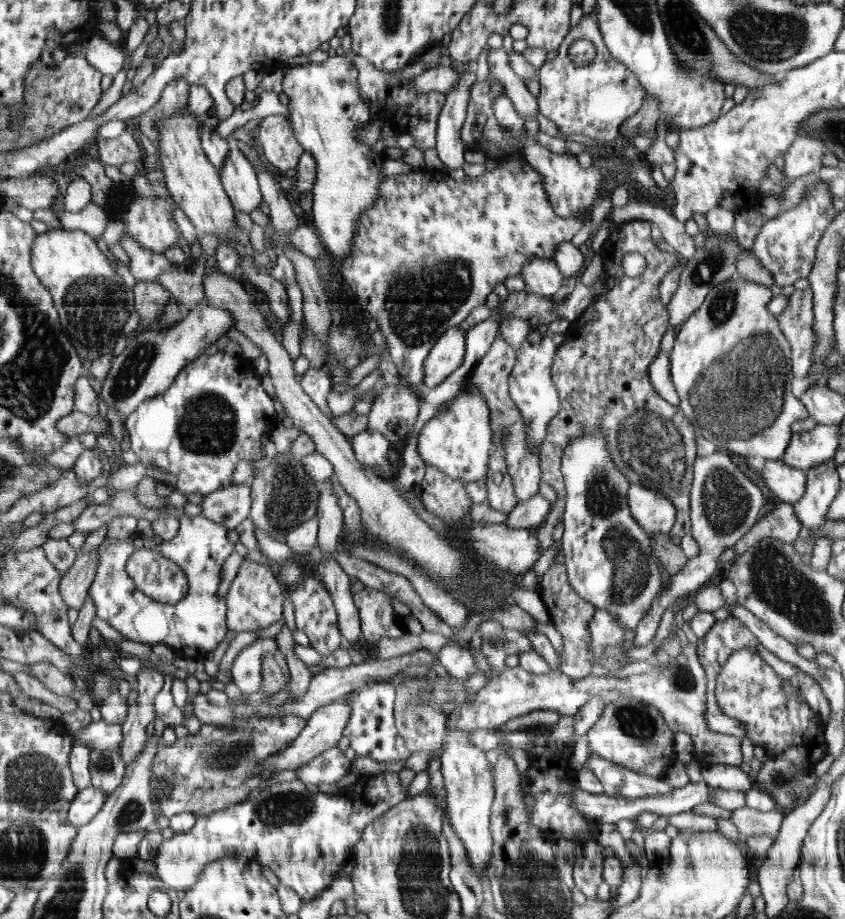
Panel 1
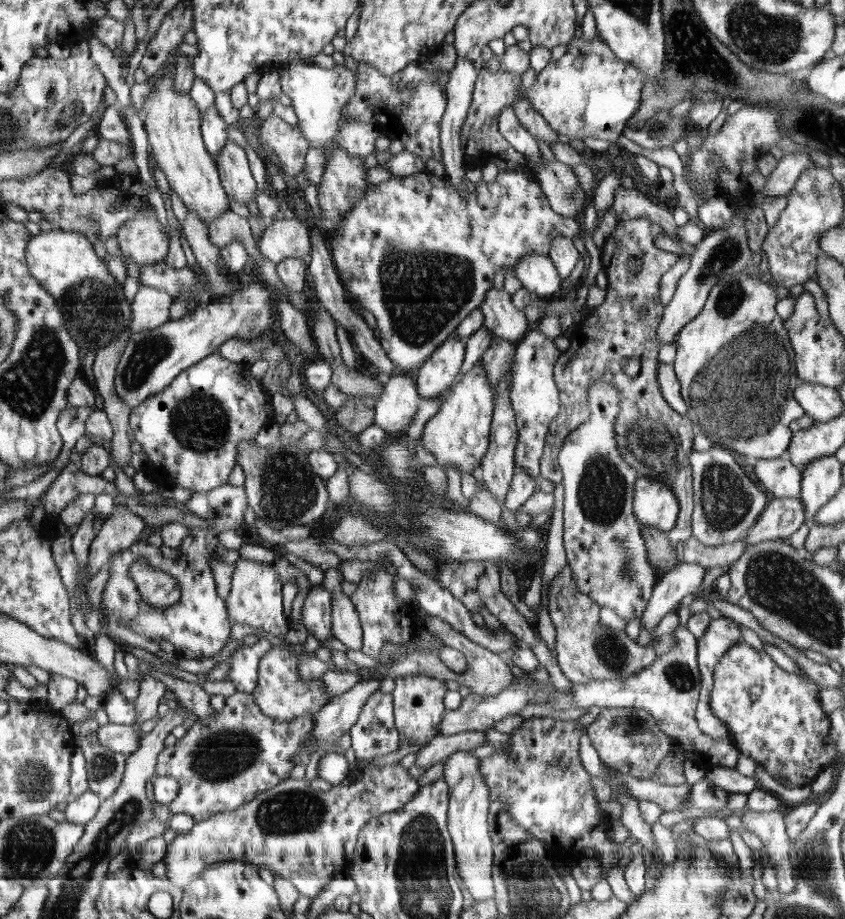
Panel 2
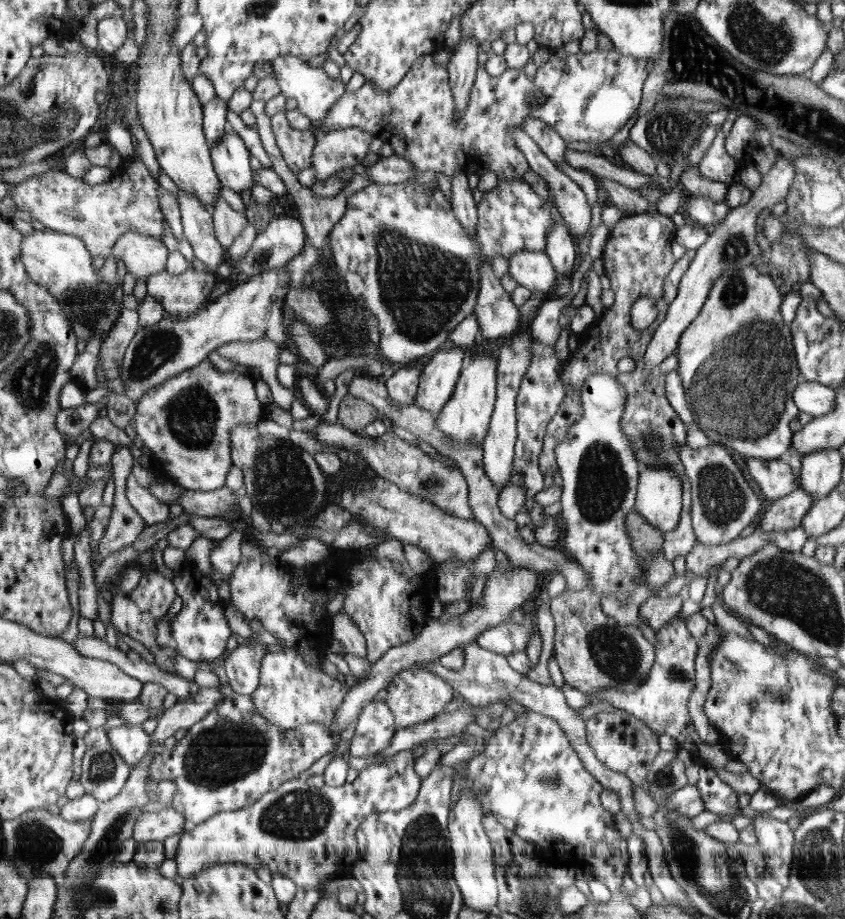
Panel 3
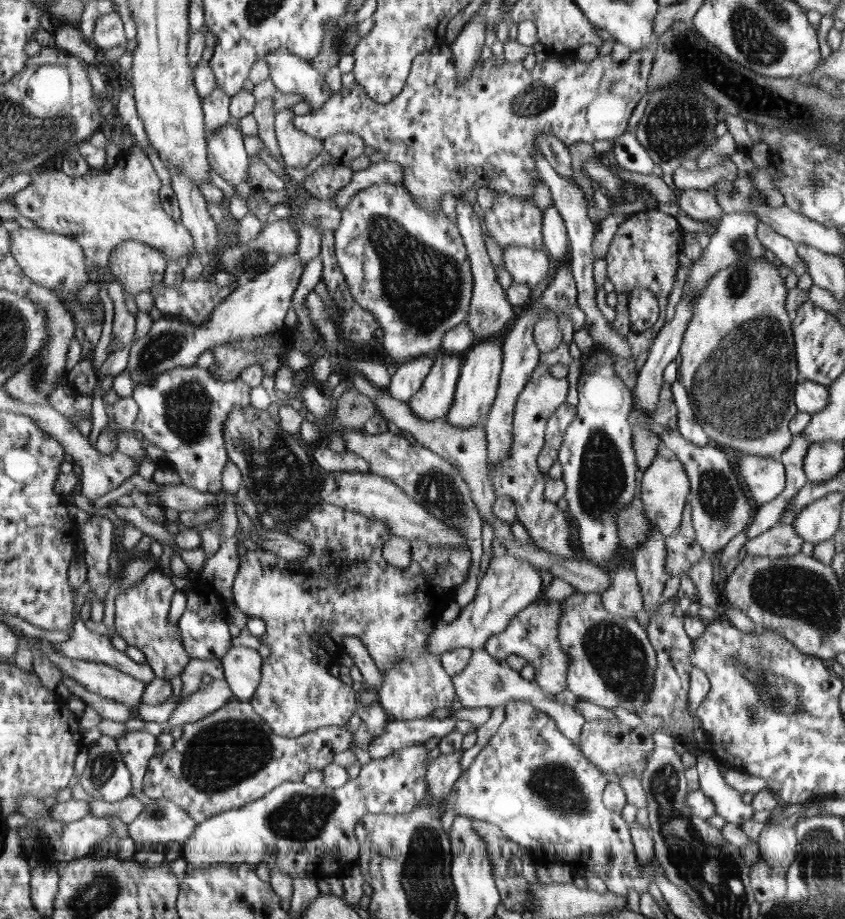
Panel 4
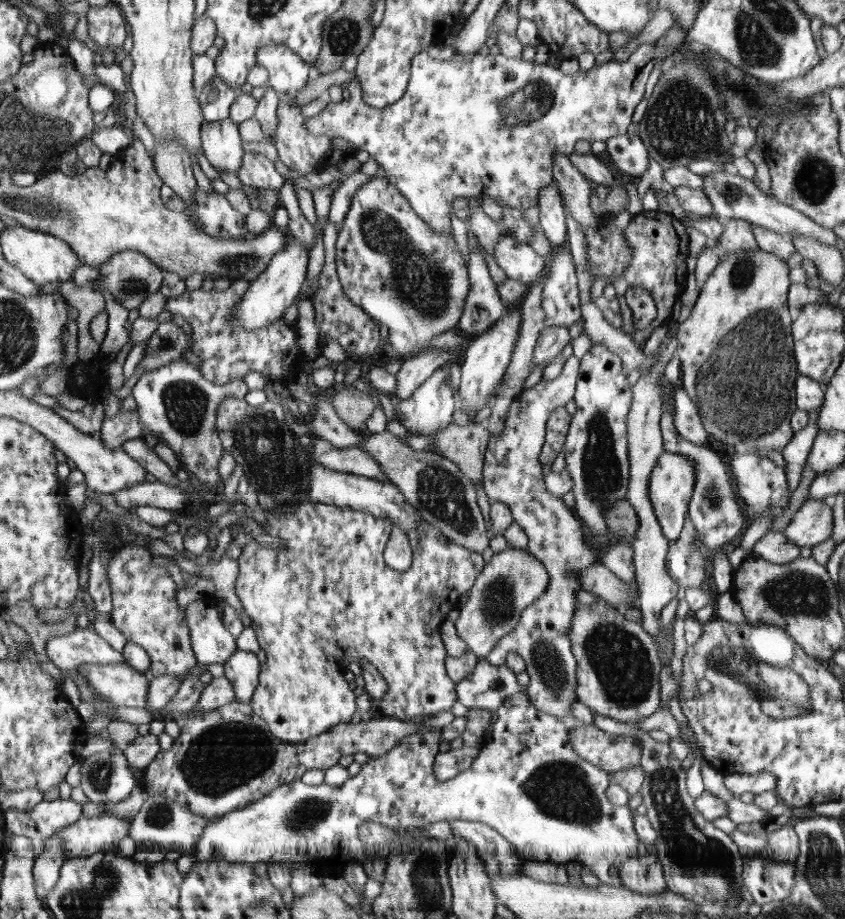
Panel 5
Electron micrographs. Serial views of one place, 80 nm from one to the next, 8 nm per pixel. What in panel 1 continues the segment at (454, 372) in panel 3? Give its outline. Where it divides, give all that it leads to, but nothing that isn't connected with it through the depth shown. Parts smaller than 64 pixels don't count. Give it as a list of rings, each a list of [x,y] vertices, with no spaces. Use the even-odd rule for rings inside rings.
[[[459,326],[448,330],[439,338],[426,358],[424,384],[426,388],[438,386],[464,362],[467,354],[467,335]]]

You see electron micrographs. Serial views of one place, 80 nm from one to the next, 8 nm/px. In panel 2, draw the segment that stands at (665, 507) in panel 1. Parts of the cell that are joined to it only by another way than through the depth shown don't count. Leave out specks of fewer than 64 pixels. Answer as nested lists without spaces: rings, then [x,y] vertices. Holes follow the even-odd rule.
[[[642,476],[635,480],[634,514],[640,524],[668,533],[678,520],[679,504],[663,482]]]

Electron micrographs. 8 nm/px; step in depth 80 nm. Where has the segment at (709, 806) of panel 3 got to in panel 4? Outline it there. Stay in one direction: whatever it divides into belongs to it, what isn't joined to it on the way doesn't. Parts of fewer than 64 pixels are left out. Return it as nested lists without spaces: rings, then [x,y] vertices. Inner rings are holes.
[[[708,750],[700,751],[696,763],[699,789],[712,800],[718,816],[722,816],[727,823],[740,826],[756,811],[751,804],[743,802],[741,794],[725,781],[718,768],[718,762]]]

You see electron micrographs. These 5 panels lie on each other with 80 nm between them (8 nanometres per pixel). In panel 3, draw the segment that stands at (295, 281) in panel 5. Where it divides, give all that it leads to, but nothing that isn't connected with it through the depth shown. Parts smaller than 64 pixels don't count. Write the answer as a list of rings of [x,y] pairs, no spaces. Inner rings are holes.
[[[282,266],[243,279],[240,284],[229,293],[224,293],[214,302],[202,309],[196,316],[184,316],[176,318],[164,318],[158,325],[150,328],[140,328],[130,341],[123,356],[123,364],[119,371],[120,378],[124,381],[125,396],[131,398],[135,403],[149,390],[156,388],[166,382],[169,378],[180,374],[182,371],[194,369],[202,364],[203,360],[219,346],[236,341],[253,341],[268,339],[277,342],[280,348],[290,340],[287,324],[284,324],[284,304],[286,304],[286,288],[291,287],[291,275],[287,274],[287,268]]]

